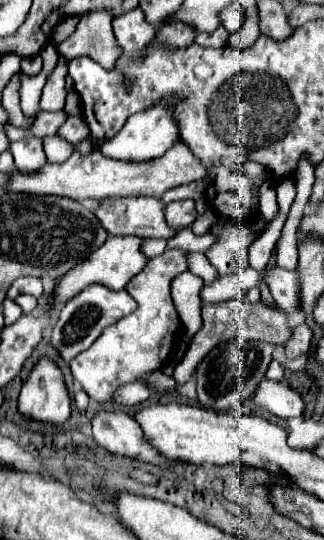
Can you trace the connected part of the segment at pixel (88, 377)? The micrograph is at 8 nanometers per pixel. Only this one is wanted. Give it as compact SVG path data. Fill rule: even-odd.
M166 250L164 254L148 260L148 266L144 266L144 270L128 282L128 294L136 300L138 308L130 316L108 326L86 352L78 354L70 362L74 380L80 382L90 398L98 402L108 402L118 386L126 382L136 382L146 372L164 366L180 330L180 318L170 296L170 282L174 280L174 276L186 270L186 252Z

